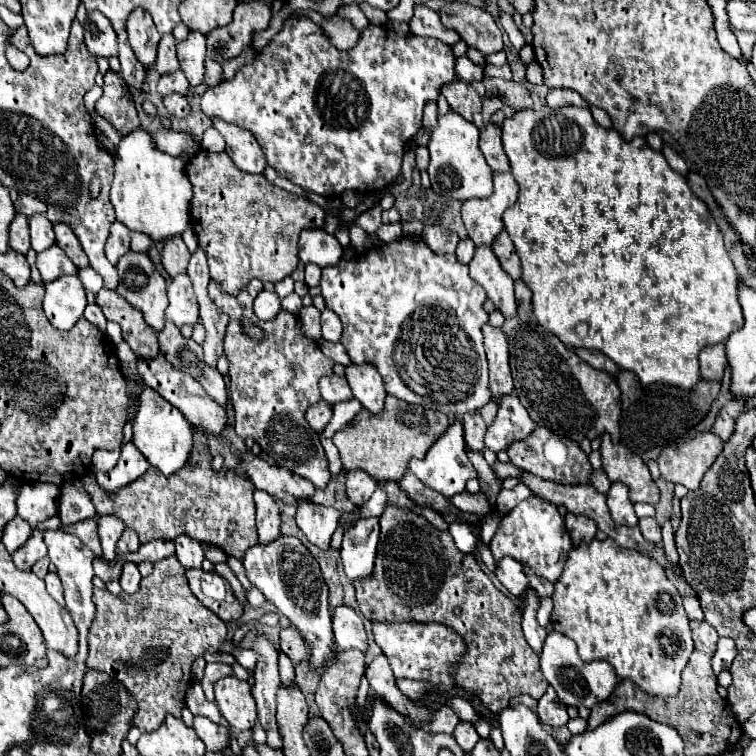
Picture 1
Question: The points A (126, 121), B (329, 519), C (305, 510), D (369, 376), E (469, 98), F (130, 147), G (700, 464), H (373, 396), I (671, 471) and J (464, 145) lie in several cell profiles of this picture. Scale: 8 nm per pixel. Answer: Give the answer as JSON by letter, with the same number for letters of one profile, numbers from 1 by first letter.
{"A":1,"B":2,"C":2,"D":3,"E":4,"F":5,"G":6,"H":3,"I":6,"J":7}

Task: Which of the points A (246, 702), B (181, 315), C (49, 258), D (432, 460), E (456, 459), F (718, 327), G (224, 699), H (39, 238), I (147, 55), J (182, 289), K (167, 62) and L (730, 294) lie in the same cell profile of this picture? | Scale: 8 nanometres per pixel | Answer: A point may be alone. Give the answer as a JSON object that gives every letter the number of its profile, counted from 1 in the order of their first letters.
{"A":1,"B":2,"C":3,"D":4,"E":4,"F":5,"G":1,"H":6,"I":7,"J":2,"K":8,"L":5}

